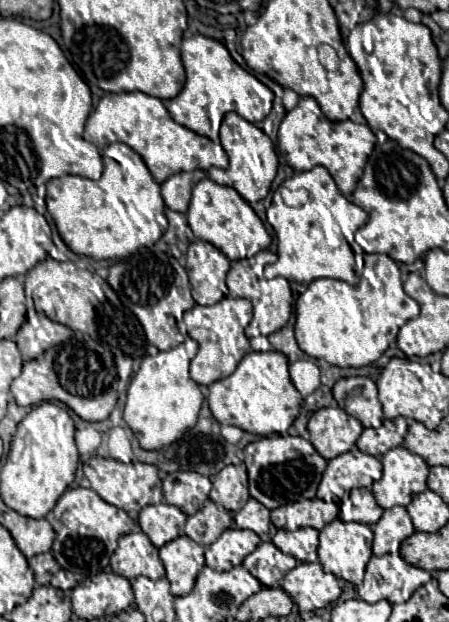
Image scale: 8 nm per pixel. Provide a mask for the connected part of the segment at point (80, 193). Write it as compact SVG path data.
M113 143L102 153L104 170L98 181L78 177L78 175L66 175L58 179L50 179L46 183L46 207L52 215L56 229L64 243L78 255L86 255L92 259L125 259L136 253L141 248L149 248L162 237L164 229L168 227L164 212L165 204L160 195L160 185L150 175L148 167L144 165L142 157L132 151L124 143Z

